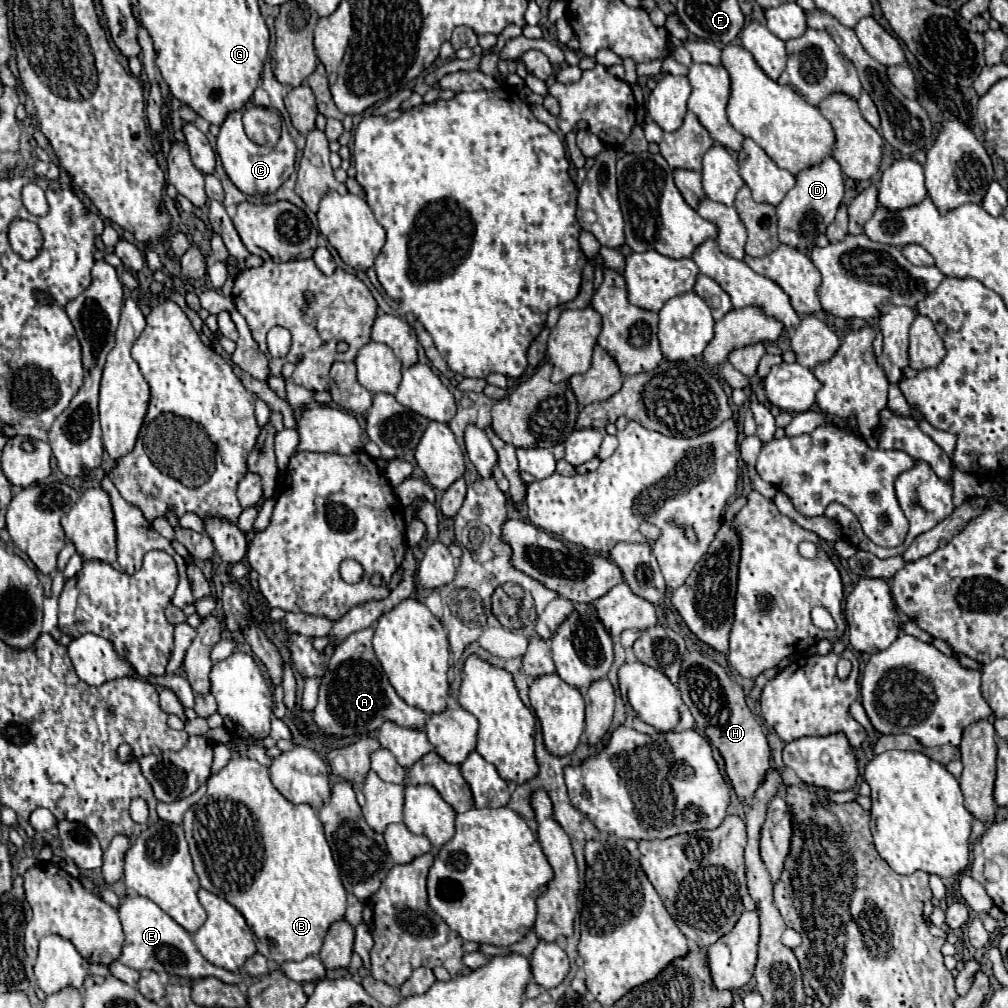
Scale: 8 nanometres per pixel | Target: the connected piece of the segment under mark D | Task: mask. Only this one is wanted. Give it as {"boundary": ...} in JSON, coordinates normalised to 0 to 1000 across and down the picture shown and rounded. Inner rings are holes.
{"boundary":[[[817,158],[813,164],[798,168],[790,176],[790,186],[782,189],[778,199],[770,205],[774,241],[786,247],[806,247],[812,235],[812,219],[813,219],[813,233],[815,233],[819,231],[819,225],[827,219],[835,195],[837,195],[837,178],[829,158]]]}

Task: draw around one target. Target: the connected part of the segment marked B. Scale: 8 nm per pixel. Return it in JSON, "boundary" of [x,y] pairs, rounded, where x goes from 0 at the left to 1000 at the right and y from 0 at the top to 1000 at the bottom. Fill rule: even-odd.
{"boundary":[[[232,749],[218,767],[206,773],[204,789],[185,805],[181,822],[198,878],[224,892],[242,908],[246,920],[256,930],[254,939],[262,949],[280,957],[317,945],[327,918],[341,912],[343,884],[315,807],[308,799],[292,799],[282,793],[270,779],[266,761],[246,751]]]}

